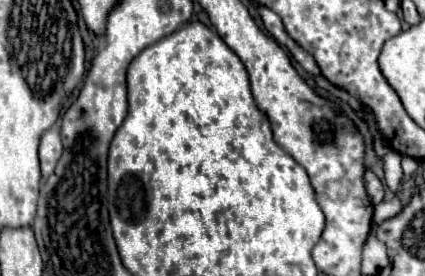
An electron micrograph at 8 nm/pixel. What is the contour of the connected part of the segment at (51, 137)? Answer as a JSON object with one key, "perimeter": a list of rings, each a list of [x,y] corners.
{"perimeter":[[[50,127],[42,139],[40,139],[40,165],[42,165],[42,177],[50,177],[54,173],[54,167],[62,155],[62,141],[60,141],[60,127]]]}

